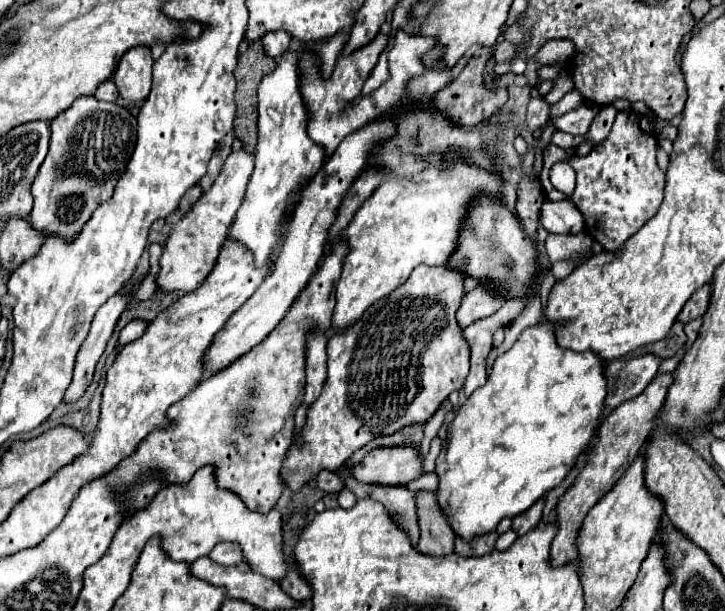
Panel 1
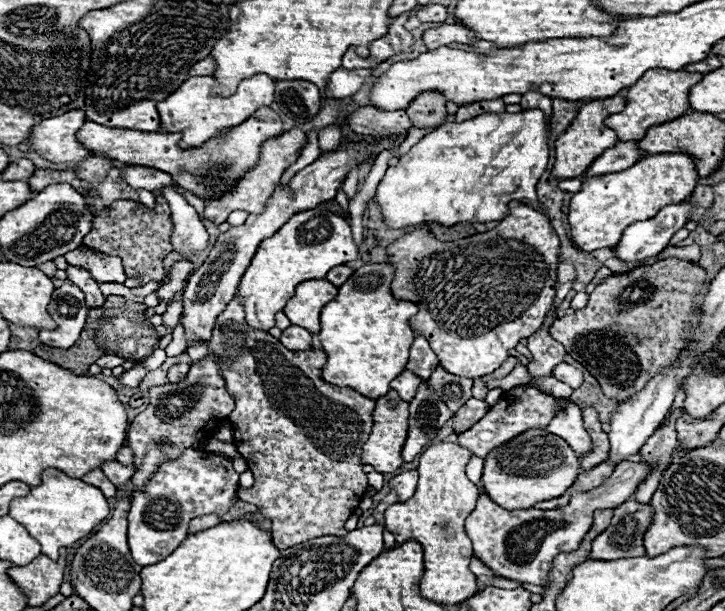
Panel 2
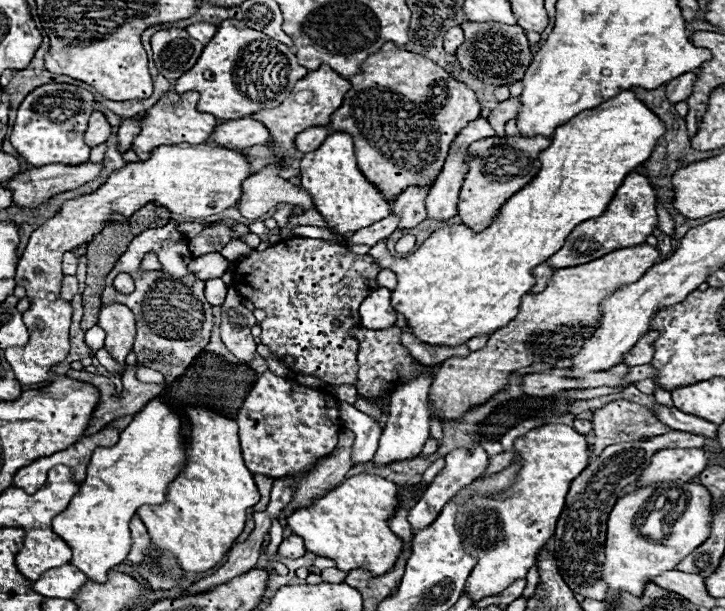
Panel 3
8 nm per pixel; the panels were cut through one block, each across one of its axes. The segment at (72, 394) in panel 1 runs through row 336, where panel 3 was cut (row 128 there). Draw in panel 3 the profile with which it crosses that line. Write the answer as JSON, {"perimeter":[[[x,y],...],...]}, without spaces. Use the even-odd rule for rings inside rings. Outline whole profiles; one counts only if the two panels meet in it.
{"perimeter":[[[92,112],[90,120],[88,120],[88,128],[84,132],[84,142],[94,148],[102,142],[106,142],[110,136],[110,124],[106,122],[104,114],[102,112]]]}

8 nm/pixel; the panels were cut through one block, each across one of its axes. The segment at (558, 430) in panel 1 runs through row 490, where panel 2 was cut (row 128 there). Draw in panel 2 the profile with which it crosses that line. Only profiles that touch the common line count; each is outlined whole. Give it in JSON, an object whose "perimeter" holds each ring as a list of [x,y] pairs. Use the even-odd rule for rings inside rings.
{"perimeter":[[[524,110],[518,114],[480,114],[464,122],[444,122],[426,134],[416,146],[400,156],[398,164],[388,168],[376,188],[376,202],[390,228],[406,228],[418,224],[440,224],[450,228],[460,222],[494,222],[508,214],[508,202],[527,202],[535,210],[546,214],[536,200],[536,182],[548,164],[548,118],[538,110]]]}

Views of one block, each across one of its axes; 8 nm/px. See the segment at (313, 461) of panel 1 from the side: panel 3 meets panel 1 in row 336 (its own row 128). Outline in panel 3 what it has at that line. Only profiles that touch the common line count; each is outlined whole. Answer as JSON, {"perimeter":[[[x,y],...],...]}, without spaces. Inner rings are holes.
{"perimeter":[[[384,44],[376,54],[368,56],[360,72],[350,78],[352,88],[346,92],[342,106],[330,116],[332,132],[346,132],[354,136],[358,168],[368,176],[368,182],[380,188],[382,196],[394,200],[410,186],[430,186],[446,160],[450,142],[468,122],[480,118],[480,104],[476,94],[462,82],[454,80],[432,60],[406,52],[394,44]]]}

